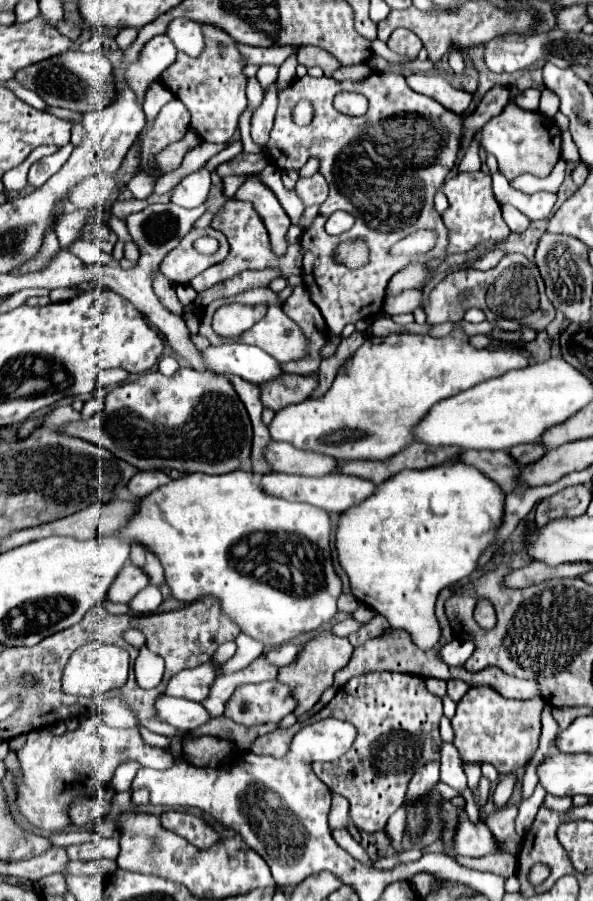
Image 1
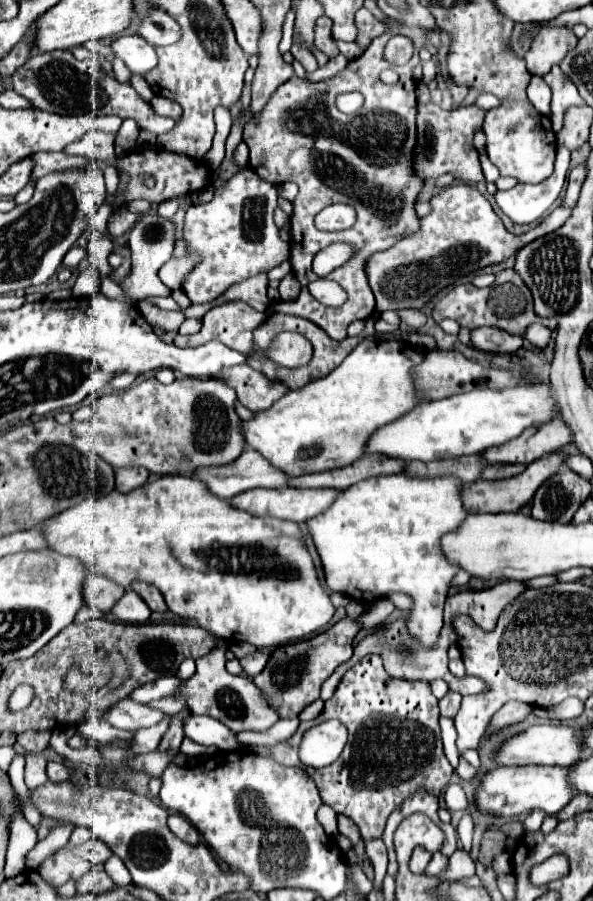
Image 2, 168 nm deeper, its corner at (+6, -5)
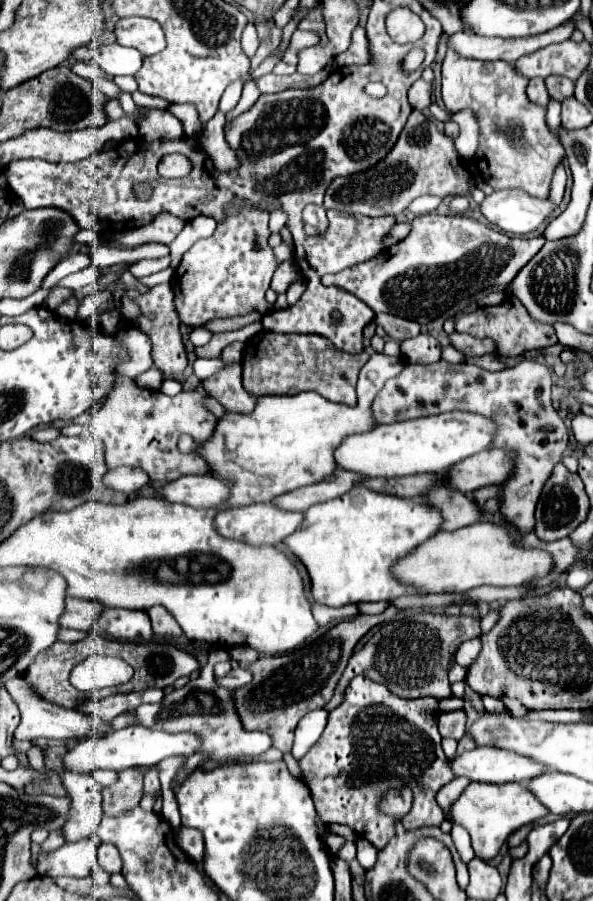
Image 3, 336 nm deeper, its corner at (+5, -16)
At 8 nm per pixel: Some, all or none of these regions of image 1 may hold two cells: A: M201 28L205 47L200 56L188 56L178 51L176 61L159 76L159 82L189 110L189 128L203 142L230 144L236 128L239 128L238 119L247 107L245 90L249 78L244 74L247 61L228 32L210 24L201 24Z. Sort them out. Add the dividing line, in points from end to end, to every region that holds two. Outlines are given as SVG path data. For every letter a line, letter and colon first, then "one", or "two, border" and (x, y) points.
A: one

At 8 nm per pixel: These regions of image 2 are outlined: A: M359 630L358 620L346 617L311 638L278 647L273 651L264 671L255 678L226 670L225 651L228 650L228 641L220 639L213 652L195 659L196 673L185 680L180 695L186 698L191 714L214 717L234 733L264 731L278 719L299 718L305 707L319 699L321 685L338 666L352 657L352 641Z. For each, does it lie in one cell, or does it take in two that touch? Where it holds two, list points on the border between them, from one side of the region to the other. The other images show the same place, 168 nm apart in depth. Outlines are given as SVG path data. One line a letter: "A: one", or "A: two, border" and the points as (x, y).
A: two, border (252, 678), (251, 680), (262, 691), (265, 699), (281, 717)

